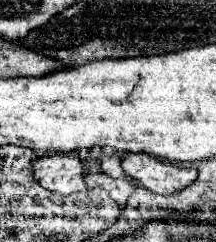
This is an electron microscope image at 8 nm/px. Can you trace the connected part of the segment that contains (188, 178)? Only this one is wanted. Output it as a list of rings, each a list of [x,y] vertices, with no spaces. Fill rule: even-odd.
[[[122,154],[122,168],[132,180],[156,194],[172,194],[198,178],[196,170],[178,168],[150,154]]]

